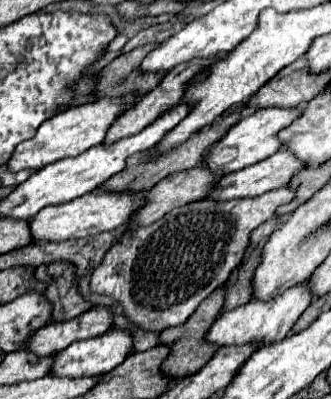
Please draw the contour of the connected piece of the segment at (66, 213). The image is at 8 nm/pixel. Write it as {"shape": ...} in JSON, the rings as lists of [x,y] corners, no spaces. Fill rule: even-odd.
{"shape":[[[90,192],[82,198],[76,198],[74,202],[62,204],[62,206],[46,206],[46,210],[40,210],[34,218],[30,218],[30,236],[34,242],[64,242],[72,238],[86,238],[92,234],[100,234],[104,230],[116,230],[124,226],[130,216],[144,204],[144,198],[138,198],[136,194],[124,192]]]}

